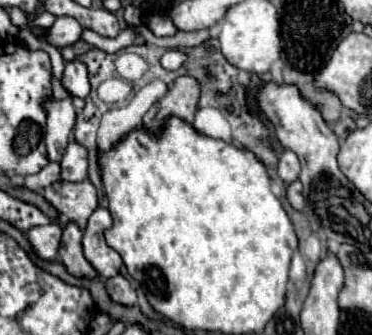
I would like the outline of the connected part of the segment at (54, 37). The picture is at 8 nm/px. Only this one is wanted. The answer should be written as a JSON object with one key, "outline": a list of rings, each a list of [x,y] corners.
{"outline":[[[58,17],[56,23],[48,29],[46,37],[40,37],[56,47],[74,45],[82,35],[82,25],[74,17]]]}

